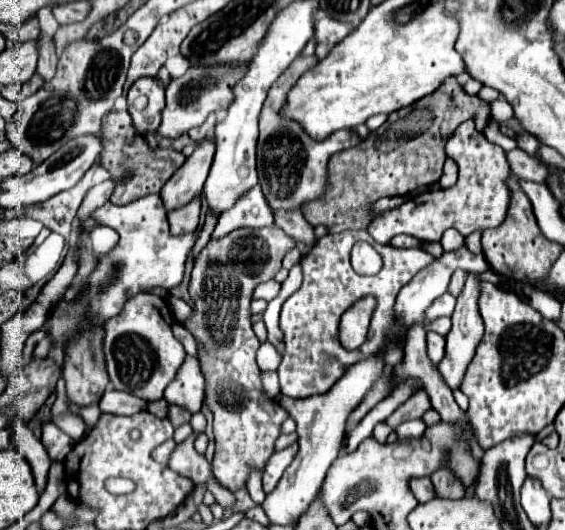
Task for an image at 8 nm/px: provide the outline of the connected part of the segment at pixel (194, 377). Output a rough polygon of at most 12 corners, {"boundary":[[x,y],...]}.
{"boundary":[[187,355],[164,399],[201,411],[203,375],[199,361]]}

